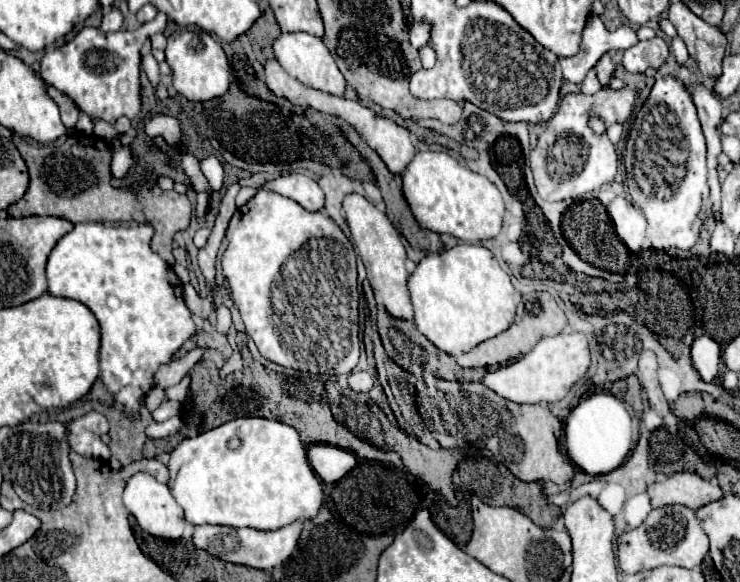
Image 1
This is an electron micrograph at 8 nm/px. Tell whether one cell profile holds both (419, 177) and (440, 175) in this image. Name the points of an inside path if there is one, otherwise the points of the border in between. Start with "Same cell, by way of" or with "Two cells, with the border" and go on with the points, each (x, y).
Same cell, by way of (429, 176)

